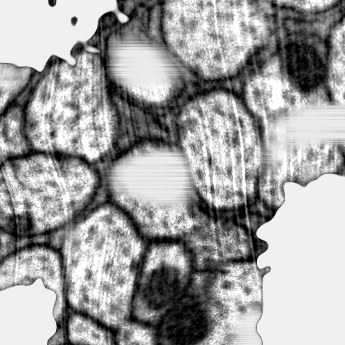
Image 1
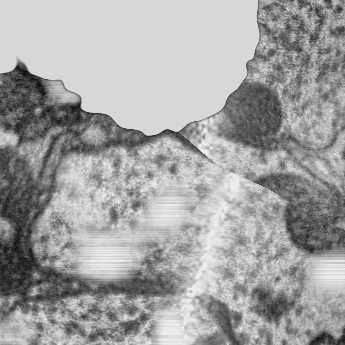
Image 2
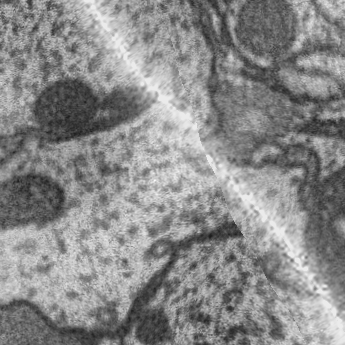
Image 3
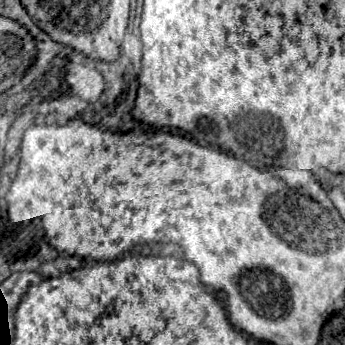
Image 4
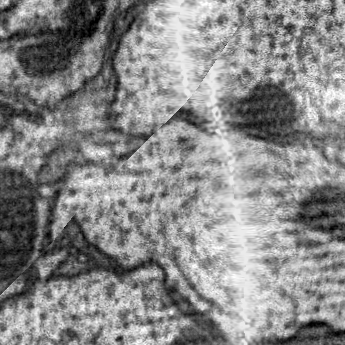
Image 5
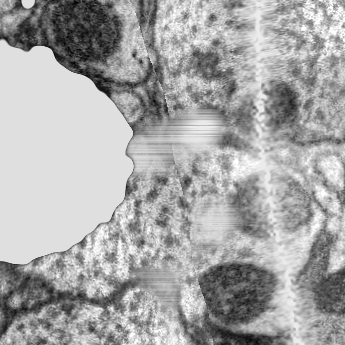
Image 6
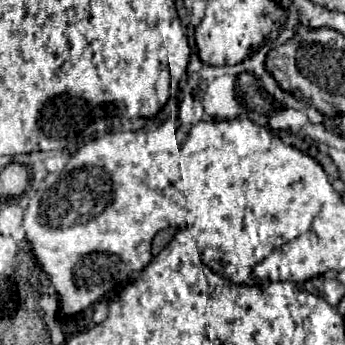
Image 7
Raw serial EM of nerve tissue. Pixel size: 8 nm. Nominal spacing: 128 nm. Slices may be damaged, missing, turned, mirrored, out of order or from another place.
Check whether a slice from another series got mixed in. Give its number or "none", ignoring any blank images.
1

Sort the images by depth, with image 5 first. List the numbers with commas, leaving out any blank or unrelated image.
5, 3, 2, 4, 6, 7

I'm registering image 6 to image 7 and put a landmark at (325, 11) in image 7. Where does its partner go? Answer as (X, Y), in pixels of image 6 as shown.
(18, 21)

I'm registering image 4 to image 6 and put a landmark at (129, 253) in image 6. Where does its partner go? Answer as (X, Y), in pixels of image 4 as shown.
(138, 218)

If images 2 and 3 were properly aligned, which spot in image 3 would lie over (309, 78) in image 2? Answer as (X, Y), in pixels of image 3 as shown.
(3, 75)

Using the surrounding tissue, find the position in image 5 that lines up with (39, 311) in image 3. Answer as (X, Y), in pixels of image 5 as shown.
(300, 326)

